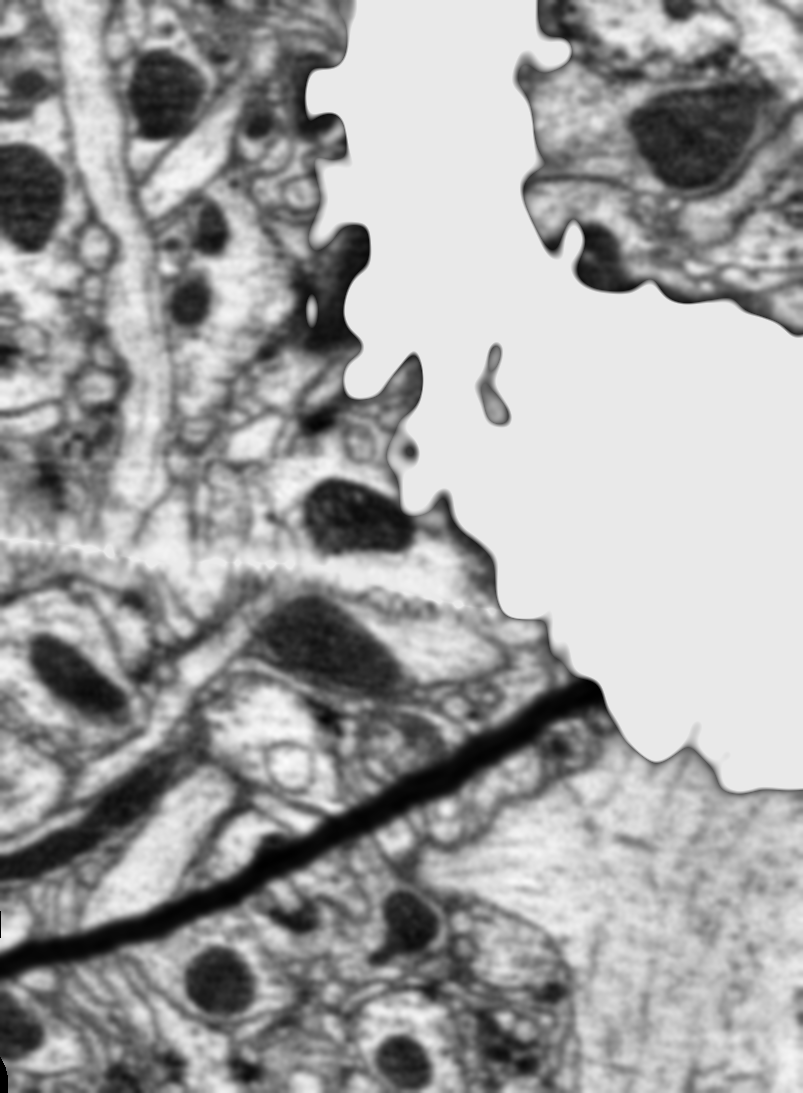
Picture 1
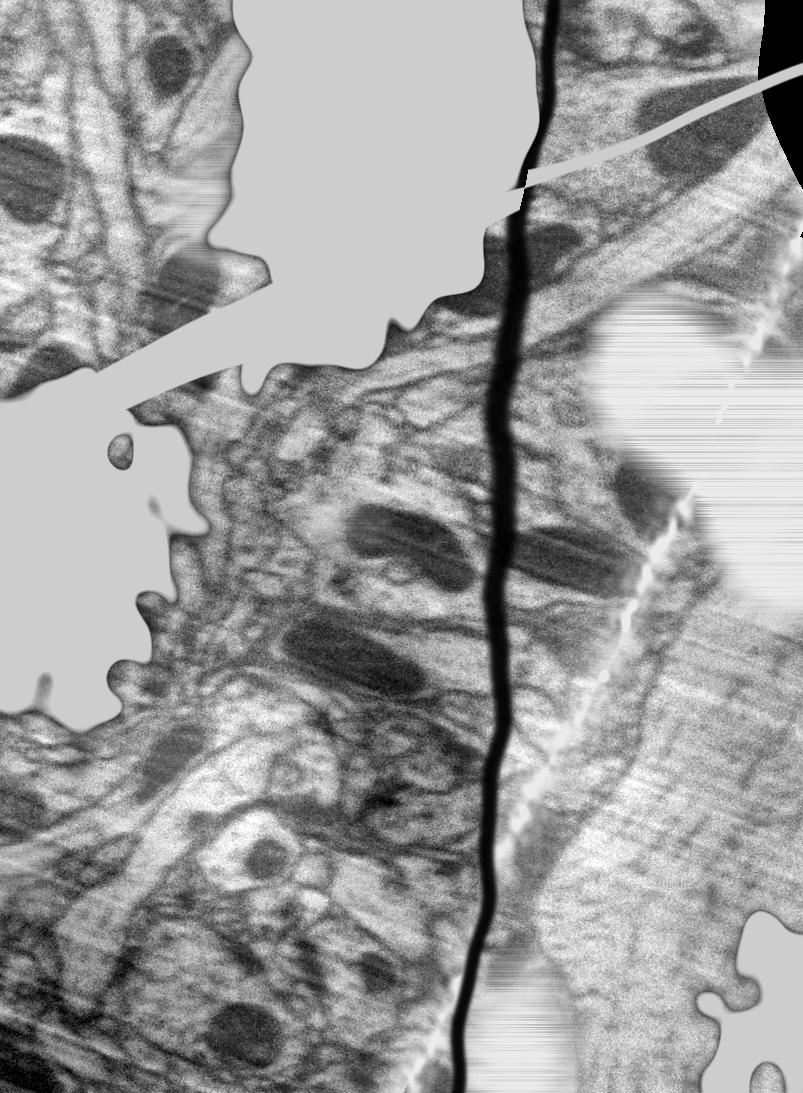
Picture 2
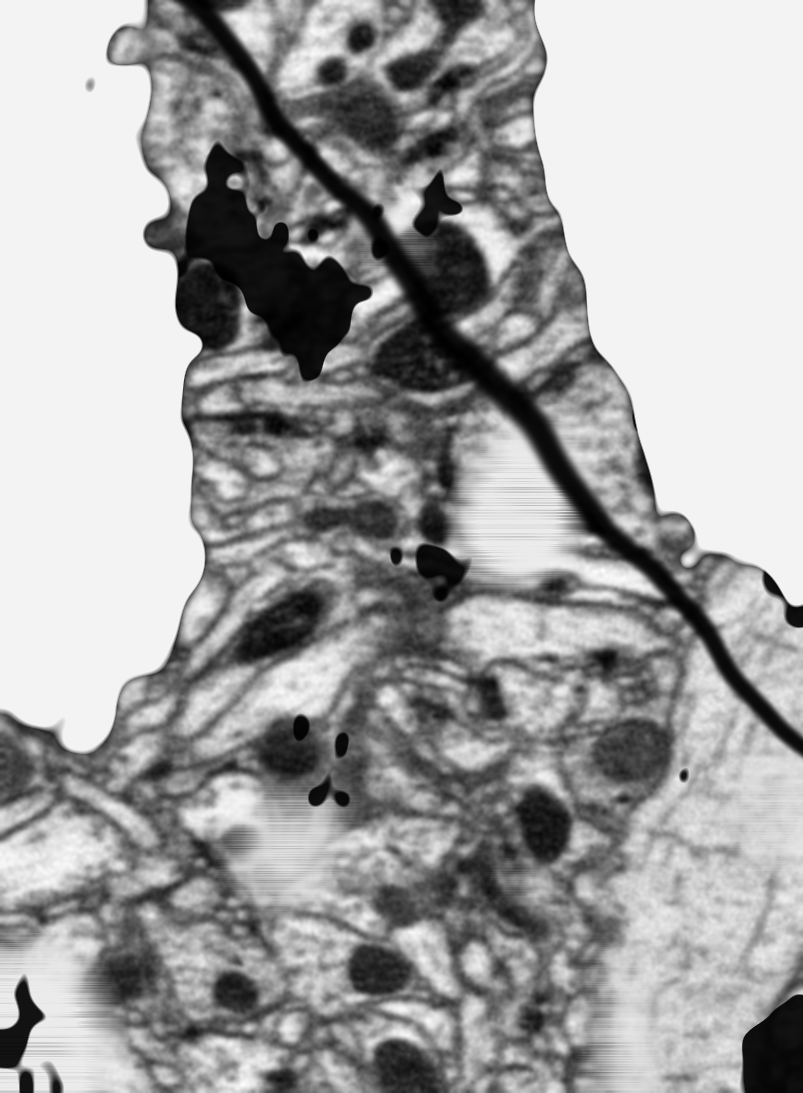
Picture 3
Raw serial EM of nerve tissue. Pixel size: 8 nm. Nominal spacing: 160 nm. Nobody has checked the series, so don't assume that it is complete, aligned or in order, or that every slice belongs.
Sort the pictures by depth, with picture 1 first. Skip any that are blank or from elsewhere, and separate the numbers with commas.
1, 2, 3

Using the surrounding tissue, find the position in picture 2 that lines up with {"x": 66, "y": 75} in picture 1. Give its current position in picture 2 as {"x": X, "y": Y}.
{"x": 68, "y": 69}

